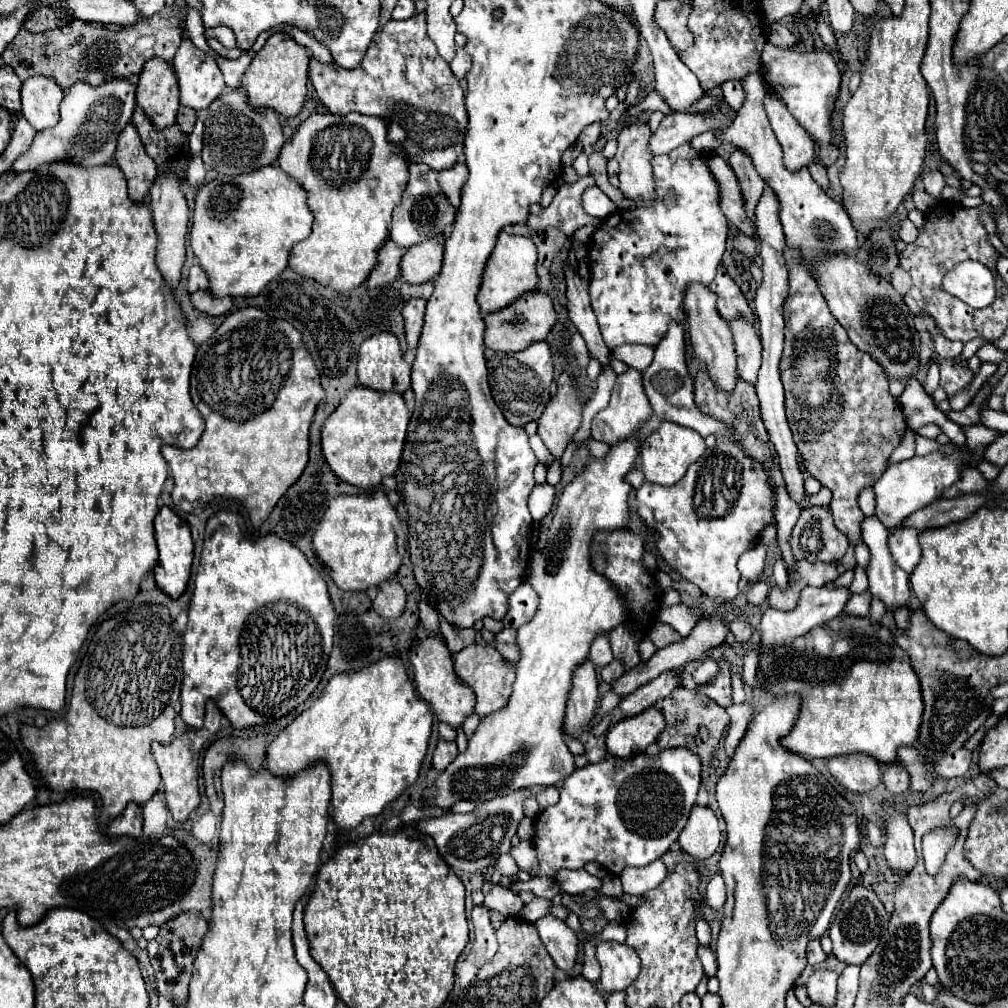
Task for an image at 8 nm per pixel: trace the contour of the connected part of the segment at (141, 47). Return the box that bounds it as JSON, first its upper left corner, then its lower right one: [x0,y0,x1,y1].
[3,6,181,90]

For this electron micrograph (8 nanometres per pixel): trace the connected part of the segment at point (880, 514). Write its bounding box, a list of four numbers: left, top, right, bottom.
[873,448,971,532]

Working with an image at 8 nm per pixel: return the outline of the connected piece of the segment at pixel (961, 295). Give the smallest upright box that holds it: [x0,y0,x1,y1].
[943,262,997,309]

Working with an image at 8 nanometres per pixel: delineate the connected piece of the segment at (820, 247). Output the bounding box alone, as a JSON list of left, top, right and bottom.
[719,74,857,260]

